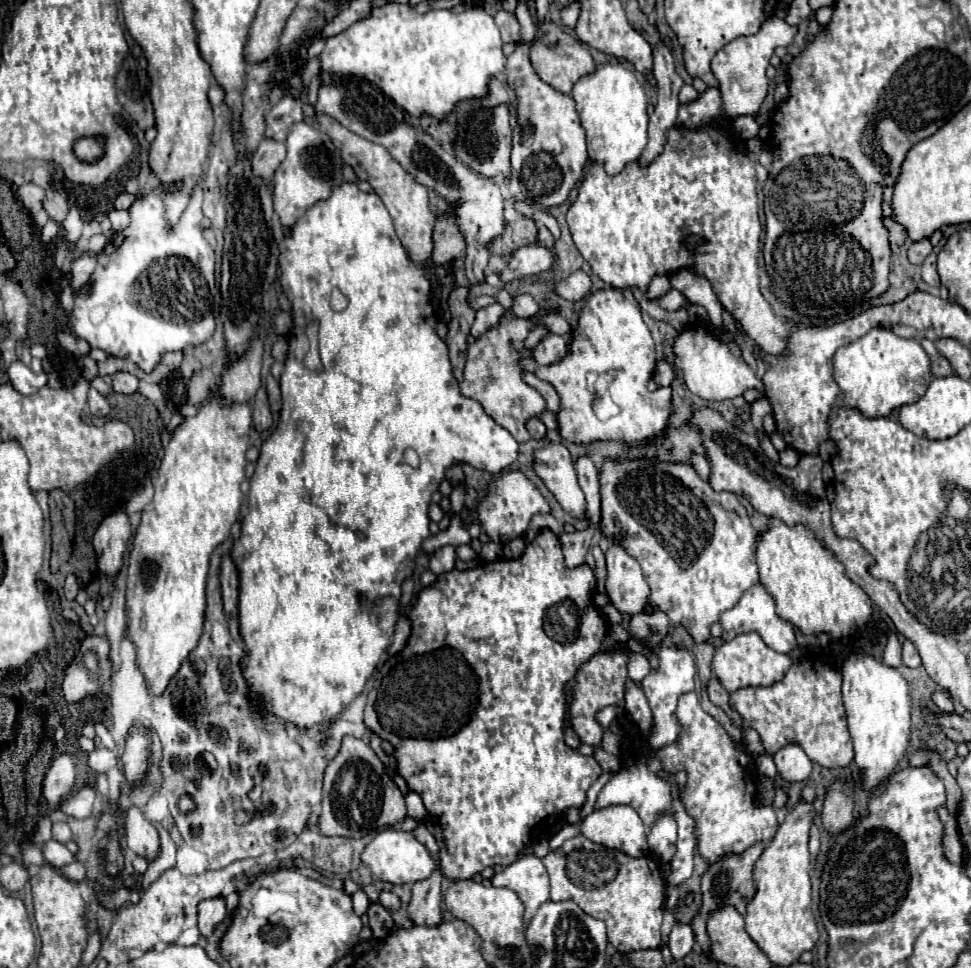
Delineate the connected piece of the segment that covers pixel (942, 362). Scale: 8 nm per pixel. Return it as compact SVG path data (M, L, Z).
M940 356L938 360L932 362L932 374L934 374L934 376L952 376L954 370L952 370L950 362L948 362L944 356Z

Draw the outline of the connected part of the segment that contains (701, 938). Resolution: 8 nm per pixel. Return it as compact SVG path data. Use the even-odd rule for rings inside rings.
M756 842L750 848L746 848L742 854L720 856L718 862L710 864L710 868L702 874L702 882L700 882L700 886L702 886L702 908L700 908L700 914L692 920L692 928L696 932L696 942L702 946L704 952L708 952L708 948L706 948L706 914L712 908L722 908L724 904L732 904L742 916L746 914L746 906L756 894L756 882L754 882L754 872L752 872L754 862L760 858L764 848L766 848L764 842Z

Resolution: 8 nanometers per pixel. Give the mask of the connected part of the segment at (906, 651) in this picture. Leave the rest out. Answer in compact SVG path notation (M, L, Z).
M908 640L902 644L902 660L904 660L904 664L906 664L908 668L918 668L918 666L922 664L916 646L914 646L912 642L908 642Z

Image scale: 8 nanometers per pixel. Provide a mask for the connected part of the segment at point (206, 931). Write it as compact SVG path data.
M216 898L216 900L204 900L200 902L198 908L198 930L204 938L212 936L216 926L222 924L226 916L226 908L224 908L224 898Z

